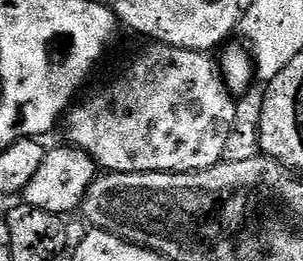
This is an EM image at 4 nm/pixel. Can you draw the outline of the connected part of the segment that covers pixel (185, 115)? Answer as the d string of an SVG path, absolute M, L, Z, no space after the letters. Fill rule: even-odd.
M161 44L147 46L150 47L127 64L123 74L116 75L91 98L83 97L70 107L64 118L65 141L84 151L103 171L111 174L191 174L218 165L223 161L237 106L219 63L215 59L213 62L210 59L213 57L204 50Z

